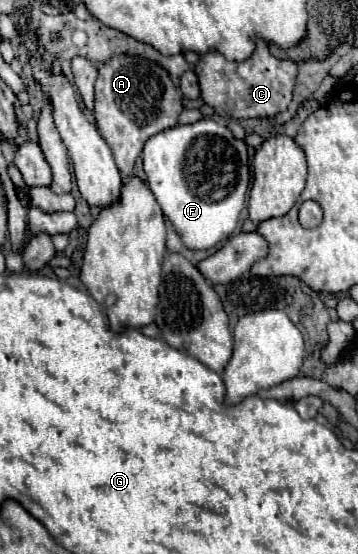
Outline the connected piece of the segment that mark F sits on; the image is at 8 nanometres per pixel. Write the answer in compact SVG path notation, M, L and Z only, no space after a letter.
M201 119L191 125L165 129L147 139L143 169L149 189L185 247L211 249L237 227L251 175L247 145L243 139L233 137L227 127L213 119Z

